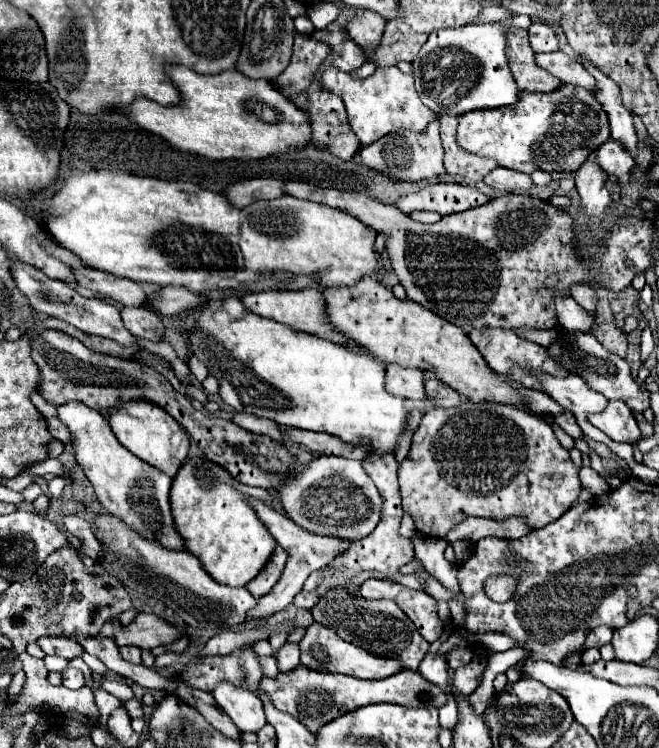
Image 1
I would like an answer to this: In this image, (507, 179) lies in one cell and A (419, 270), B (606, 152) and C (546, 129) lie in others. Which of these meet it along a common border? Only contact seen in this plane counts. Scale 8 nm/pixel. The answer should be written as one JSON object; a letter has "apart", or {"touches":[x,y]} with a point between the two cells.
{"A":{"touches":[510,192]},"B":"apart","C":{"touches":[513,169]}}

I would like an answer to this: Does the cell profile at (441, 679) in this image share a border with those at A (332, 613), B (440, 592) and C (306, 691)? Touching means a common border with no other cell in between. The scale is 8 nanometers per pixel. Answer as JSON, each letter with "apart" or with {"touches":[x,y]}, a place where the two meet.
{"A":{"touches":[422,660]},"B":"apart","C":{"touches":[428,681]}}

